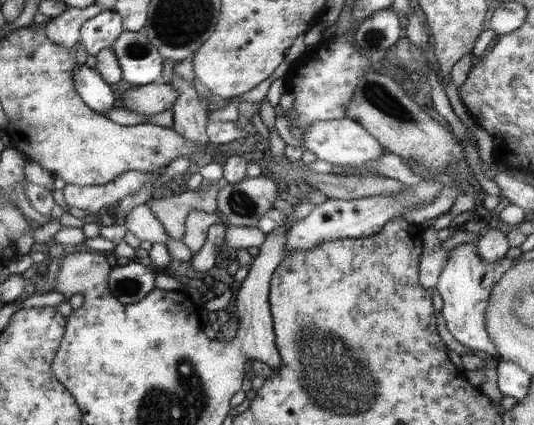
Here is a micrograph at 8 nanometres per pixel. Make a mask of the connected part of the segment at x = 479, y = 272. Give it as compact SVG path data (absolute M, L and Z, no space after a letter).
M465 242L456 245L449 252L447 265L439 275L436 284L437 293L444 301L442 313L450 334L465 347L469 347L471 350L485 351L495 357L498 351L485 327L485 310L493 286L499 283L503 275L513 267L513 261L504 259L487 263L481 261L477 253L478 242Z

